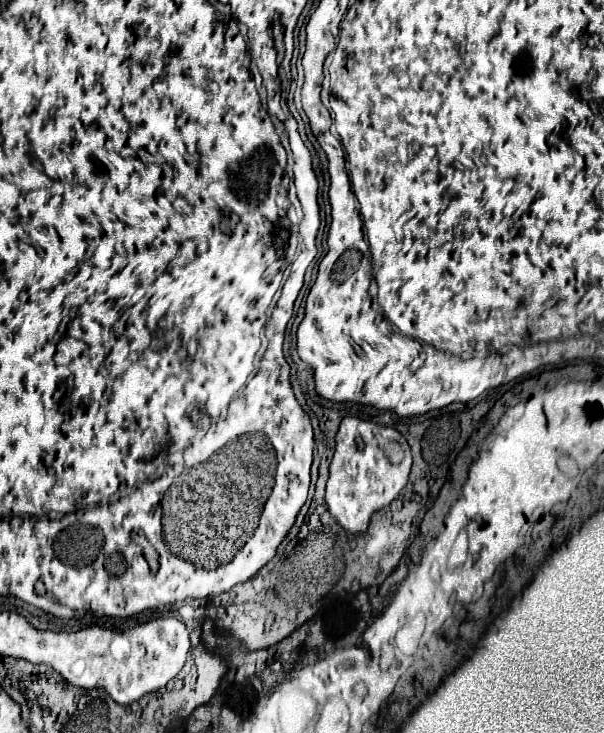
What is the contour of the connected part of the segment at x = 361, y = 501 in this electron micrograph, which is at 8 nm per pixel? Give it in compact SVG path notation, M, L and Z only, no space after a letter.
M343 418L337 432L335 456L329 466L327 508L335 522L349 534L361 536L367 532L371 516L389 506L405 488L411 470L411 450L407 440L393 428L383 428L361 418Z

